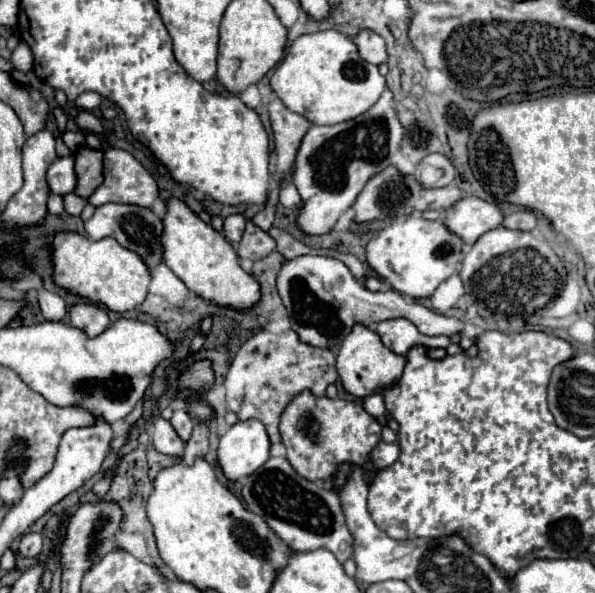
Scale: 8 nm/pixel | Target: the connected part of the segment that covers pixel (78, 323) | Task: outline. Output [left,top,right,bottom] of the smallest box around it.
[69,303,109,337]

